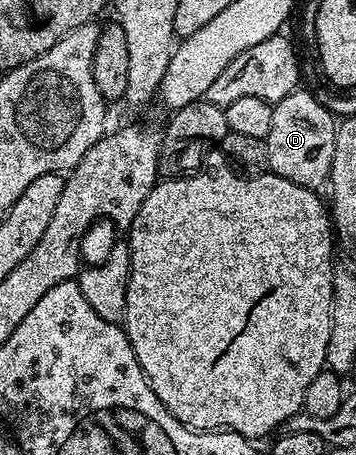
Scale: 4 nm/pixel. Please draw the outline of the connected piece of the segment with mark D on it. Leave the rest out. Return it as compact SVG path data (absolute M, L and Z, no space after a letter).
M303 90L290 91L273 106L273 126L269 128L269 137L265 140L269 171L285 177L285 181L293 181L293 185L319 189L331 178L337 119L327 112L321 100L314 99Z

